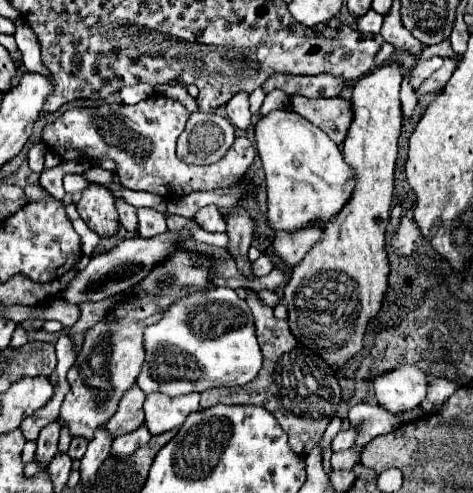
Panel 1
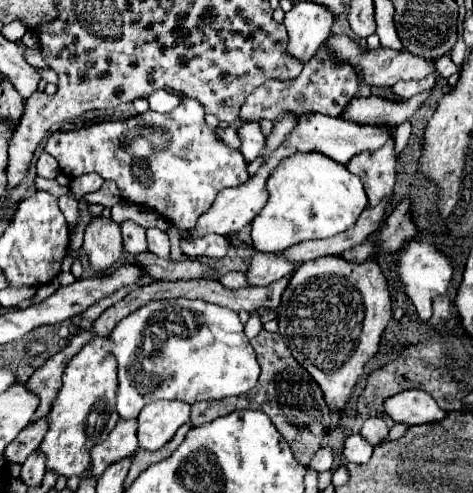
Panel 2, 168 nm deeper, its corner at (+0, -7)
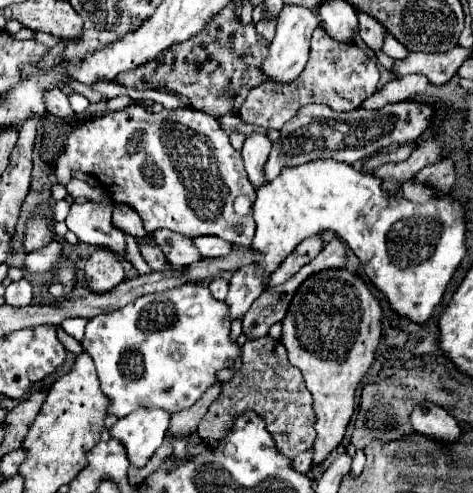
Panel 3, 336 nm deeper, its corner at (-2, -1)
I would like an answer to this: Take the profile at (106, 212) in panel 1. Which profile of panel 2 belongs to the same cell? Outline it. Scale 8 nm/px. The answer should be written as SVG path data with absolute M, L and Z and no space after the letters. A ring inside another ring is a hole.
M94 216L84 230L82 252L88 256L94 270L110 268L122 256L122 232L120 224L112 218Z

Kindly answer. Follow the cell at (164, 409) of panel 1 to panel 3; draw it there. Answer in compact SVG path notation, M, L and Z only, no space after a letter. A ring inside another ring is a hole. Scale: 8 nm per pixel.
M136 410L120 418L108 432L126 448L132 466L144 468L152 454L162 446L170 424L170 414L164 410Z

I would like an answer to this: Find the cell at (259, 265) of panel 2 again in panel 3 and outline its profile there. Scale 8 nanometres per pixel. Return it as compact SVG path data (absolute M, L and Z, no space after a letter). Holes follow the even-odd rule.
M242 266L238 272L234 272L228 296L224 298L230 308L228 320L240 320L248 312L250 304L262 294L262 290L260 270L256 270L256 266Z

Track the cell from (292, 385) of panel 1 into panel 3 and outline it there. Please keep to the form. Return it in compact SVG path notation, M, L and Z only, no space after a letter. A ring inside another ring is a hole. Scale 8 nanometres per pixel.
M268 336L246 340L246 344L242 346L242 368L228 384L222 386L220 398L200 420L198 434L208 442L218 442L232 428L234 420L246 412L256 412L260 418L264 418L266 430L272 434L276 450L280 450L280 454L294 458L296 454L312 448L312 442L316 438L312 396L304 386L304 378L300 378L300 372L290 366L280 340L272 340Z

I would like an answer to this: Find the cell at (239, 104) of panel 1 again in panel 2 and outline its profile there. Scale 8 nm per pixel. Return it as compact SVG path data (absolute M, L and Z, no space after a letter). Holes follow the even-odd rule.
M242 122L242 126L238 128L238 136L242 140L240 152L244 154L246 162L252 162L256 156L262 154L264 134L256 122Z

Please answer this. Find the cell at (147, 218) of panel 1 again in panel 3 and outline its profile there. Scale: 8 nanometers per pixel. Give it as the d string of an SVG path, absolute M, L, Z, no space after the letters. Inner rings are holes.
M158 230L156 234L152 234L158 242L158 246L162 248L162 252L166 254L168 262L174 266L190 266L194 262L200 262L204 256L198 252L198 248L194 246L194 242L182 234L170 232L170 230Z

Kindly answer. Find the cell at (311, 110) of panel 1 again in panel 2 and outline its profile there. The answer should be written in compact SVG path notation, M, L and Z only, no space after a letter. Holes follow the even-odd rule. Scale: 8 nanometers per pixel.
M424 90L416 96L412 96L410 100L398 100L398 102L392 102L392 100L386 100L380 96L352 98L346 104L340 118L354 122L354 124L362 124L362 126L366 126L366 124L372 124L372 126L390 124L392 128L396 128L402 122L406 122L420 108L420 104L430 96L430 92L432 90Z

